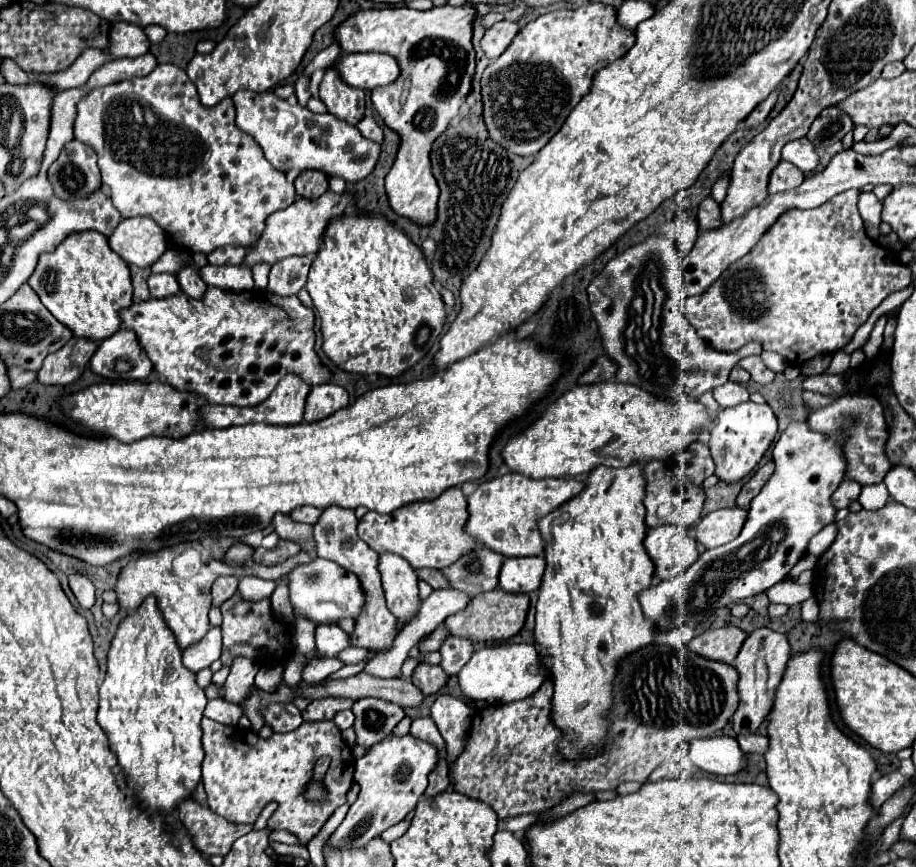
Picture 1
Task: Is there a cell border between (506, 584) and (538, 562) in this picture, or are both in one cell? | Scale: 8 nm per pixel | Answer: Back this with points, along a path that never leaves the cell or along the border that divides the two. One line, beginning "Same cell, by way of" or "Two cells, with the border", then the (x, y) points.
Same cell, by way of (507, 577), (520, 575), (524, 565)

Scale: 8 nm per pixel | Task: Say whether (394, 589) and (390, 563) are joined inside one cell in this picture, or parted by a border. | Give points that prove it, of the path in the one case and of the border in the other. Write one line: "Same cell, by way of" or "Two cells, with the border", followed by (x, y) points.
Same cell, by way of (389, 576)

